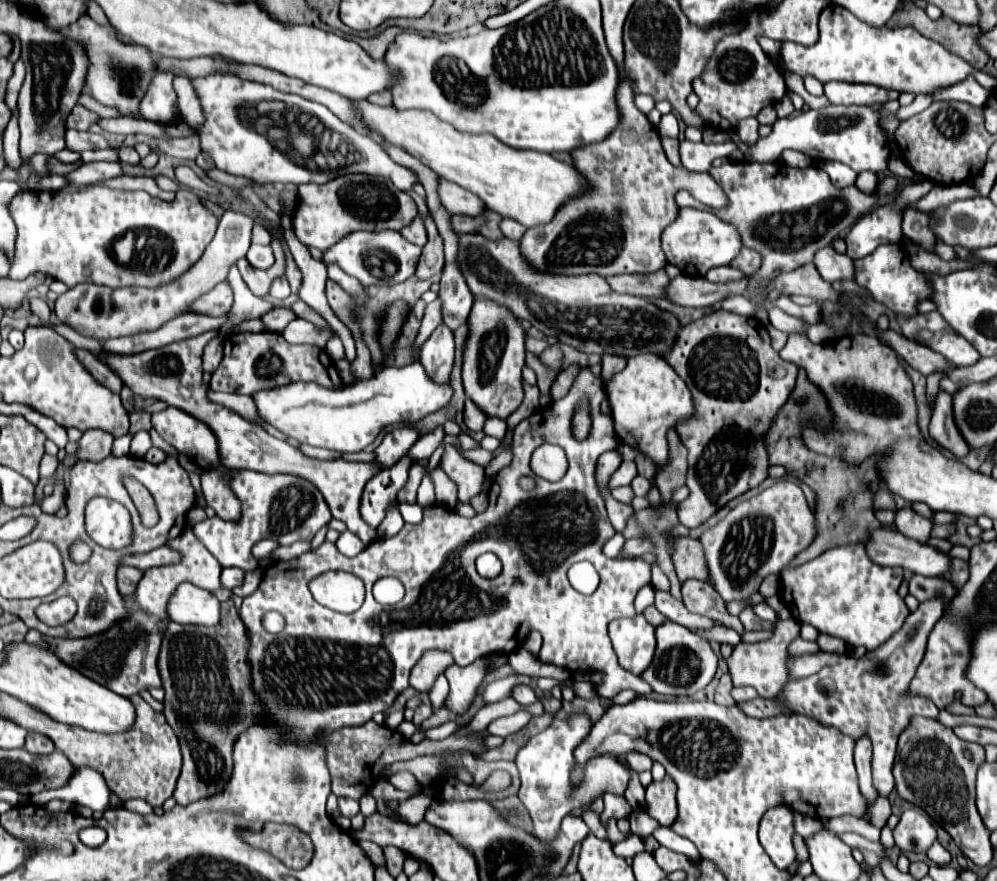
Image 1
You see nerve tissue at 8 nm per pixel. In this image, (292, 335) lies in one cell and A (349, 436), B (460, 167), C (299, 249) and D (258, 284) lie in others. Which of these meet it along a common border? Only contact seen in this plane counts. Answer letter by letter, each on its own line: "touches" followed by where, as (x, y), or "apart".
A: apart
B: apart
C: touches (332, 328)
D: apart

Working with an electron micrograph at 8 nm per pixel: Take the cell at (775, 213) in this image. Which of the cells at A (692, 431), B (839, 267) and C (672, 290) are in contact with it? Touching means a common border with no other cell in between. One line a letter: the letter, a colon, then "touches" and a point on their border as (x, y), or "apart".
A: touches (759, 321)
B: touches (818, 249)
C: touches (746, 286)

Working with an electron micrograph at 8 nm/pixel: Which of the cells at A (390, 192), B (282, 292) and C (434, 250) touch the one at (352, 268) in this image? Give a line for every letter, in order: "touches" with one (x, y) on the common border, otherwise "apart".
A: touches (360, 230)
B: apart
C: touches (418, 260)

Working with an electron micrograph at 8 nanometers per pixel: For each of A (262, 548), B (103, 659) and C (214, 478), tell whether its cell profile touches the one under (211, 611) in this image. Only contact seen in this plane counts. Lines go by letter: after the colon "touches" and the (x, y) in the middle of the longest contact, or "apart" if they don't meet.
A: apart
B: touches (175, 589)
C: apart

